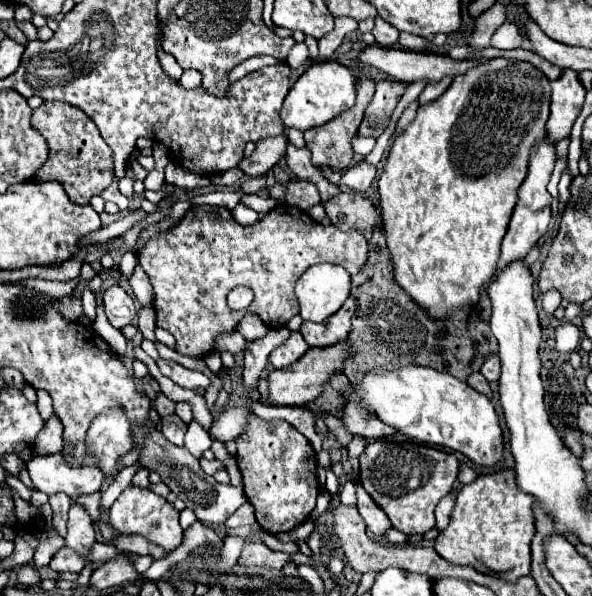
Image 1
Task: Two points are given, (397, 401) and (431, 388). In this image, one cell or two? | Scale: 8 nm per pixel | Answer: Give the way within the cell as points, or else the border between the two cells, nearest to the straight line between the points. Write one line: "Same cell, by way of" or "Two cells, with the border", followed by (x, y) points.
Same cell, by way of (407, 402), (417, 389)

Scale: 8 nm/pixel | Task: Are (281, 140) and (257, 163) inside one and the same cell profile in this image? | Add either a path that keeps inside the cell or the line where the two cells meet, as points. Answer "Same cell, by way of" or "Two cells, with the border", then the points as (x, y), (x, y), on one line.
Same cell, by way of (267, 154)

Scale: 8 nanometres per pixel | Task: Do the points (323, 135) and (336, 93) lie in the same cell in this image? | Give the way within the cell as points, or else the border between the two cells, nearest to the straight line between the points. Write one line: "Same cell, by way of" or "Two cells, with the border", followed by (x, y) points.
Two cells, with the border (304, 132), (307, 129), (327, 124), (327, 121), (331, 121), (331, 119), (338, 117), (341, 113), (347, 112), (347, 109), (351, 109), (353, 105)

